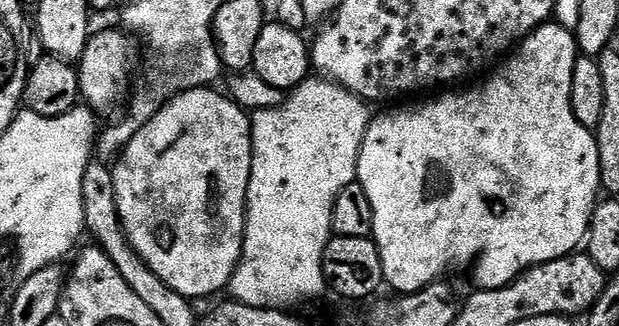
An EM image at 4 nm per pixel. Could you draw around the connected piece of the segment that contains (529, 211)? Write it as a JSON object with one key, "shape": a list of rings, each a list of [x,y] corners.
{"shape":[[[549,21],[535,31],[531,31],[495,68],[497,71],[493,73],[492,79],[486,80],[481,87],[472,87],[469,91],[448,89],[443,93],[421,98],[424,99],[421,103],[412,103],[409,107],[396,107],[393,111],[384,111],[381,115],[371,116],[358,157],[356,177],[366,189],[367,195],[370,196],[370,205],[374,208],[374,229],[371,238],[375,239],[380,250],[384,266],[384,282],[389,288],[392,286],[400,295],[412,295],[415,291],[420,291],[423,287],[428,287],[444,277],[451,267],[468,267],[471,263],[476,263],[472,267],[475,286],[481,291],[502,289],[531,267],[573,254],[579,248],[576,246],[579,243],[581,246],[587,240],[588,227],[592,224],[592,210],[598,202],[596,194],[601,194],[602,188],[596,136],[589,128],[582,125],[582,121],[578,121],[578,117],[574,117],[574,109],[570,101],[570,89],[574,81],[574,65],[577,58],[575,34],[555,21]]]}

